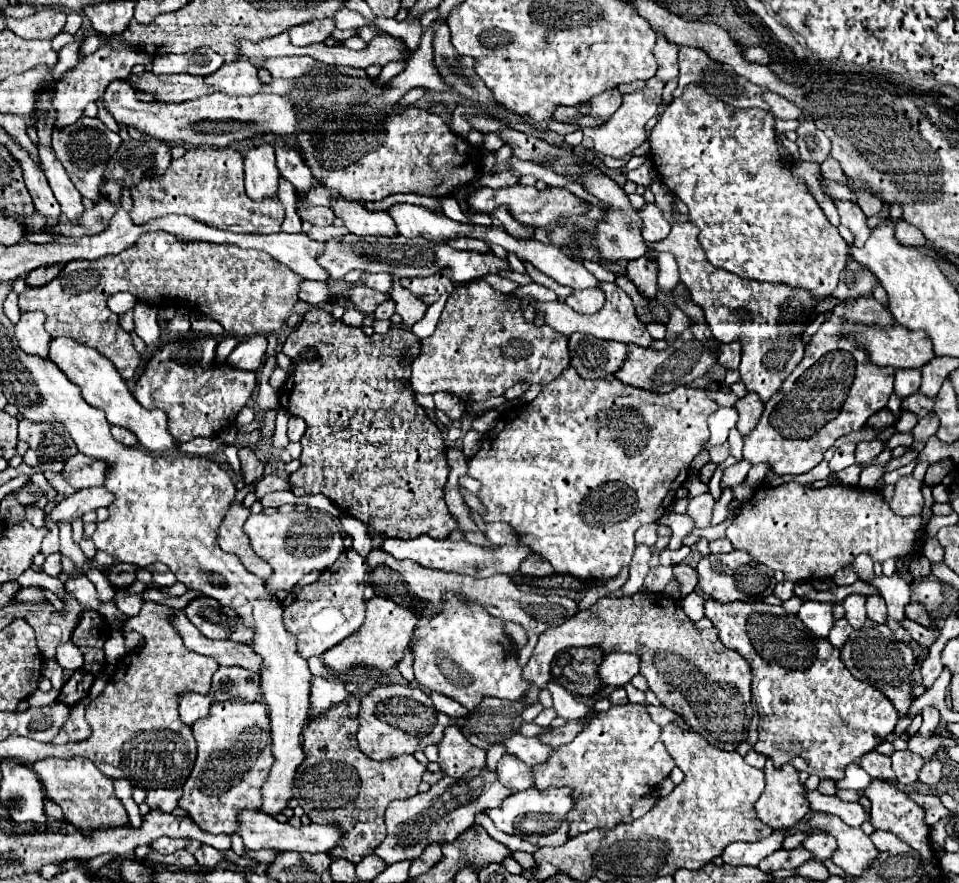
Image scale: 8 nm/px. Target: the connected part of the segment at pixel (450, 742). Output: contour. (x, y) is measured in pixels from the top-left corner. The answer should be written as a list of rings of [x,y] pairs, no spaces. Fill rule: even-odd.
[[[451,726],[445,730],[445,738],[439,742],[439,766],[441,770],[451,776],[451,778],[463,778],[463,774],[467,770],[473,770],[473,768],[485,768],[485,750],[473,746],[457,726]]]

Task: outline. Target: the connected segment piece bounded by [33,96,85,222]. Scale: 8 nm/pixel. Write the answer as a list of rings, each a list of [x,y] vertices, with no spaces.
[[[47,96],[41,98],[41,102],[37,102],[37,112],[43,116],[37,122],[33,122],[33,126],[37,128],[39,134],[39,158],[41,164],[45,168],[45,176],[49,180],[49,186],[57,198],[57,202],[63,208],[63,214],[69,220],[79,220],[85,212],[83,204],[81,204],[81,194],[77,192],[77,188],[73,186],[73,182],[69,180],[65,168],[61,166],[61,162],[55,158],[55,152],[51,148],[51,132],[53,132],[53,120],[55,120],[55,112],[51,108],[51,104],[47,102]]]

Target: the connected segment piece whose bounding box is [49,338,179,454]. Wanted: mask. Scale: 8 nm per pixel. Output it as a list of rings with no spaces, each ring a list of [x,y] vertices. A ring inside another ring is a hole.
[[[55,338],[55,340],[51,340],[49,360],[55,362],[59,366],[59,370],[73,384],[77,384],[81,388],[81,394],[87,404],[101,408],[107,414],[109,424],[131,430],[147,452],[151,452],[151,454],[179,452],[177,438],[173,438],[173,434],[167,430],[167,414],[163,414],[163,410],[147,410],[147,408],[139,406],[139,402],[135,400],[133,392],[127,388],[127,382],[115,370],[115,366],[111,366],[111,362],[107,358],[103,358],[97,350],[71,342],[71,338]]]

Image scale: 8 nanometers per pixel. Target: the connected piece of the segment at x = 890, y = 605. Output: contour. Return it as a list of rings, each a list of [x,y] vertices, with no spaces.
[[[895,572],[891,578],[889,576],[875,576],[875,580],[871,580],[871,584],[881,592],[883,600],[887,602],[887,622],[885,626],[897,634],[899,630],[903,630],[901,622],[905,618],[903,608],[909,604],[911,600],[911,590],[909,584],[905,580],[905,576],[901,576],[899,572]]]

